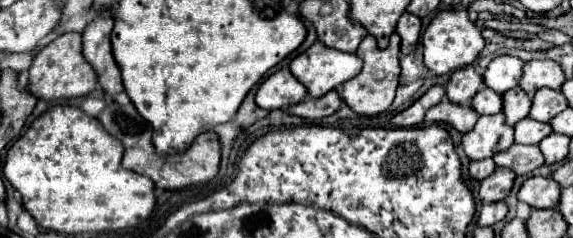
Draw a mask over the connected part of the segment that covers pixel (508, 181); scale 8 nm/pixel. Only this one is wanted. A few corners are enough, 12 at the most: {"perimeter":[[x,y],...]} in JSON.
{"perimeter":[[495,168],[481,180],[481,202],[499,202],[511,190],[513,170]]}

